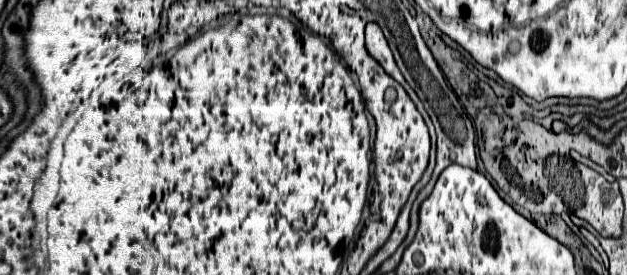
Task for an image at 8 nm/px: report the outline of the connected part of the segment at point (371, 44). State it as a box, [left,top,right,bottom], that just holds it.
[365,23,413,93]

